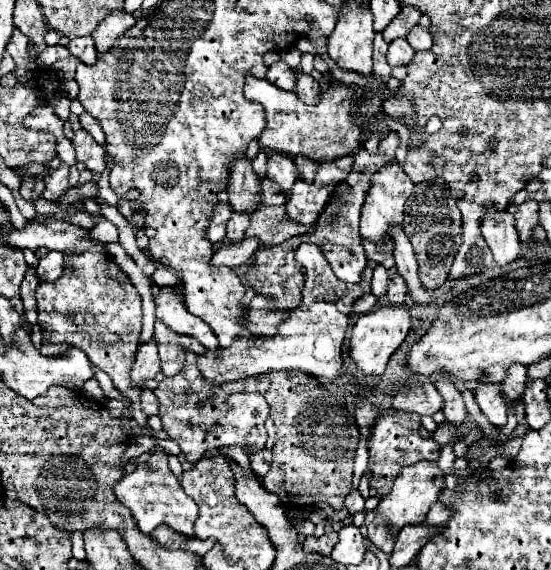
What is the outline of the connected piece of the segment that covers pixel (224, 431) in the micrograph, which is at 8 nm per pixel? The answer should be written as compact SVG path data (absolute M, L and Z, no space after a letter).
M188 352L182 371L174 377L164 377L164 381L154 389L160 401L160 419L168 435L178 441L188 463L196 463L210 449L222 447L242 447L246 453L256 453L266 447L266 427L268 405L258 393L232 393L226 395L222 385L204 381L198 371L197 354Z

